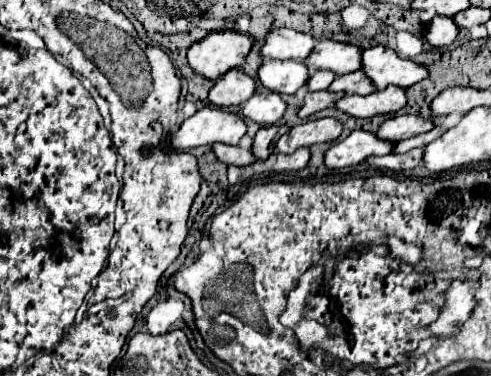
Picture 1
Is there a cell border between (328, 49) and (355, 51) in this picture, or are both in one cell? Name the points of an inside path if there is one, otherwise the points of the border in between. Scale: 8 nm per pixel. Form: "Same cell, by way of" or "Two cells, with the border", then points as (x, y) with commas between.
Same cell, by way of (342, 54)

